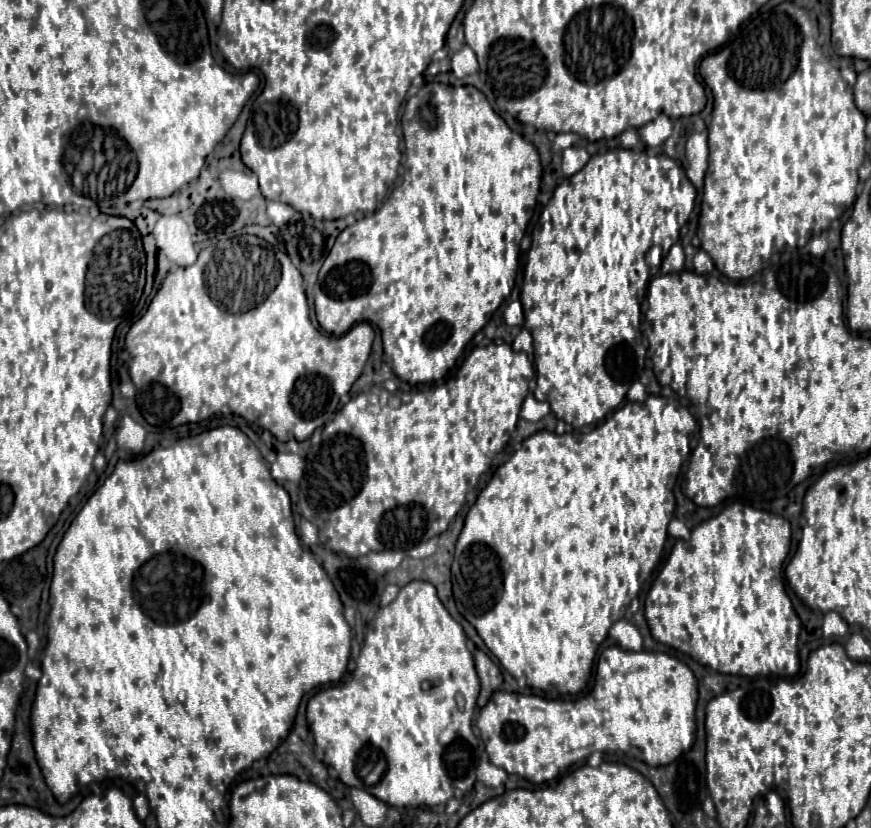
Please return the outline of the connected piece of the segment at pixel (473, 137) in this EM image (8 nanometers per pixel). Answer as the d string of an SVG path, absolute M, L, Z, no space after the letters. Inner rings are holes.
M437 82L425 83L418 90L418 94L414 98L410 98L405 105L406 108L404 106L402 113L402 132L404 132L404 144L406 144L406 162L404 162L402 184L390 192L390 196L384 200L380 210L376 210L372 216L356 220L352 226L348 226L340 232L340 236L336 238L332 250L328 252L328 256L320 268L314 310L316 310L316 318L318 318L320 326L334 336L342 336L360 320L376 322L382 336L386 364L390 360L390 366L400 380L404 380L408 384L420 384L420 382L445 379L446 374L456 365L456 360L462 354L464 346L472 340L472 336L476 332L480 332L484 328L484 324L490 320L494 310L510 296L510 290L514 286L519 268L518 260L522 236L526 232L528 220L532 218L536 198L540 192L542 166L540 166L538 150L530 142L526 142L520 134L512 132L508 128L508 124L492 110L486 96L474 86L454 88L454 86Z

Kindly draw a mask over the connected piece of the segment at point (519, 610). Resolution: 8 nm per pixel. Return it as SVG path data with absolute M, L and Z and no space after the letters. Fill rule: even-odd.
M648 396L644 402L626 402L614 414L610 414L600 426L596 426L592 432L581 434L580 438L574 434L558 436L548 430L536 432L530 438L526 438L522 442L522 448L514 452L514 456L494 472L492 480L480 492L480 498L476 498L474 506L468 510L464 528L456 542L456 562L460 564L460 572L464 578L460 584L462 590L456 590L456 602L460 614L464 614L464 618L476 628L480 638L486 642L488 650L514 678L524 676L530 688L540 690L546 690L548 686L556 684L560 686L562 693L578 694L582 688L586 688L600 642L608 636L610 626L626 614L626 608L630 604L629 590L640 591L639 580L652 578L656 565L657 568L659 566L666 542L666 528L674 516L676 507L672 490L680 474L680 466L686 460L686 452L690 452L688 442L697 426L695 417L675 399Z

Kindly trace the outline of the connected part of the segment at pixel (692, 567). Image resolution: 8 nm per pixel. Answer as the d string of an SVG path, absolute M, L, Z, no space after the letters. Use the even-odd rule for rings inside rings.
M732 502L728 506L724 506L724 510L698 524L694 530L692 530L692 536L688 542L684 540L678 540L672 548L672 554L666 562L666 566L660 570L660 574L656 576L648 596L646 596L646 622L650 626L650 632L654 636L654 640L662 642L662 644L668 644L684 654L688 654L690 658L694 658L696 662L704 664L704 666L710 666L714 668L716 672L722 672L722 674L736 674L736 676L768 676L768 674L774 674L774 676L780 676L780 678L794 678L800 670L800 660L798 660L798 634L800 634L800 618L796 616L794 608L792 608L792 602L786 594L786 588L784 588L784 578L782 578L782 564L788 556L788 550L790 550L790 524L786 518L782 516L776 516L776 514L770 514L770 512L764 512L764 510L758 510L758 508L752 508L752 506L744 506L740 502Z

